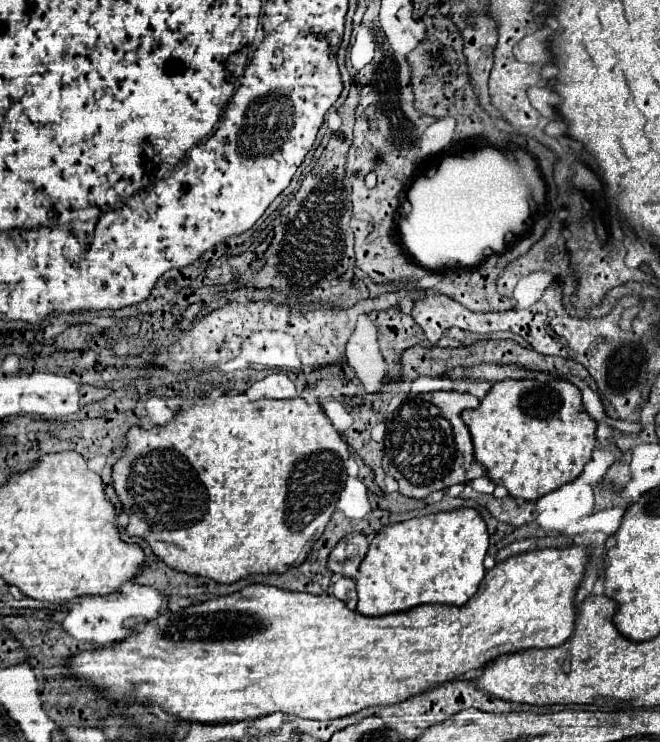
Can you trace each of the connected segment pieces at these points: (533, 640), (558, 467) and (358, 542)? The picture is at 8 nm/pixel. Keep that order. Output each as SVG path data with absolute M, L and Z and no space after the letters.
M573 545L573 547L549 547L549 549L537 549L537 551L527 551L521 555L513 555L505 561L497 561L493 569L489 569L479 583L477 593L461 607L449 607L449 605L421 605L409 611L401 613L389 613L383 617L365 617L357 611L349 611L343 601L339 601L333 595L309 595L309 593L295 593L295 591L285 591L269 585L247 585L243 593L233 593L227 597L215 597L205 603L197 603L191 607L185 607L179 613L167 611L161 613L157 619L147 621L147 625L139 631L135 631L133 637L121 641L113 649L95 649L95 651L83 651L75 657L69 659L69 671L75 673L79 679L85 679L89 683L95 683L101 693L113 697L115 701L135 701L135 703L145 703L153 701L157 703L165 713L177 717L181 721L197 721L205 725L217 725L217 723L231 723L231 721L245 721L245 719L257 719L263 715L271 715L275 711L305 717L305 719L337 719L345 715L353 715L365 707L371 705L395 705L401 703L413 695L419 695L421 691L429 691L429 687L439 687L441 683L453 681L459 675L465 675L473 669L481 669L487 663L495 661L501 655L507 653L519 653L525 649L543 649L543 647L557 647L563 645L575 631L575 615L577 609L573 605L575 593L579 585L585 579L587 573L587 563L589 563L589 547L587 545Z
M507 379L495 383L477 409L467 409L463 415L475 445L475 459L487 467L493 483L501 483L513 497L537 501L541 495L577 479L595 449L597 421L583 409L581 391L569 381L537 381L537 379Z
M349 533L345 535L331 551L329 555L329 569L335 575L343 575L343 577L357 577L359 573L359 565L363 561L363 557L367 555L369 549L369 541L363 533Z

